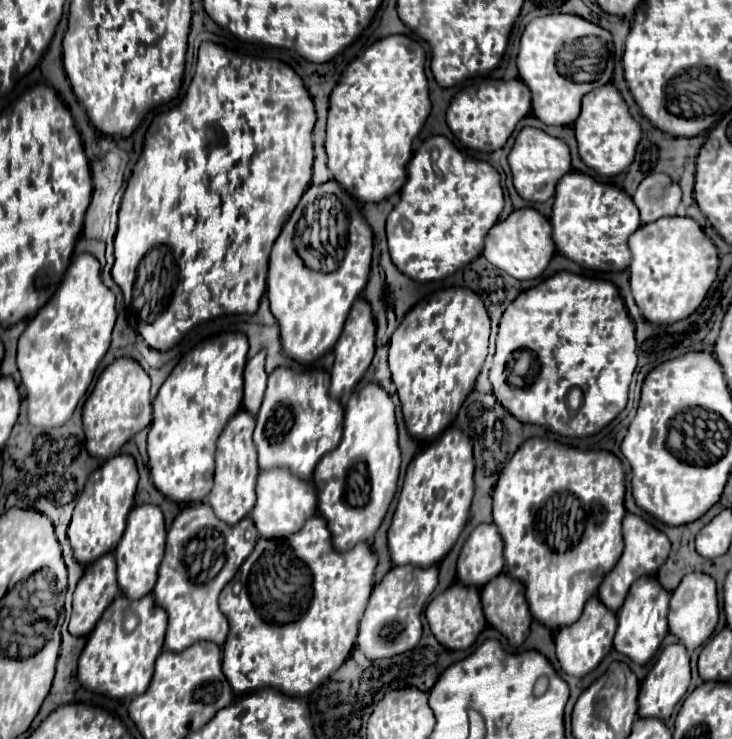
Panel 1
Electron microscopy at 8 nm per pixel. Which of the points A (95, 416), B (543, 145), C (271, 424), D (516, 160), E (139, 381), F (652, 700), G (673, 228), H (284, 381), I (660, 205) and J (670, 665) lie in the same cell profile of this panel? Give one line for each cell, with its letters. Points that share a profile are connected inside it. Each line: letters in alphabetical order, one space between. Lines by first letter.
A E
B D
C H
F J
G
I

